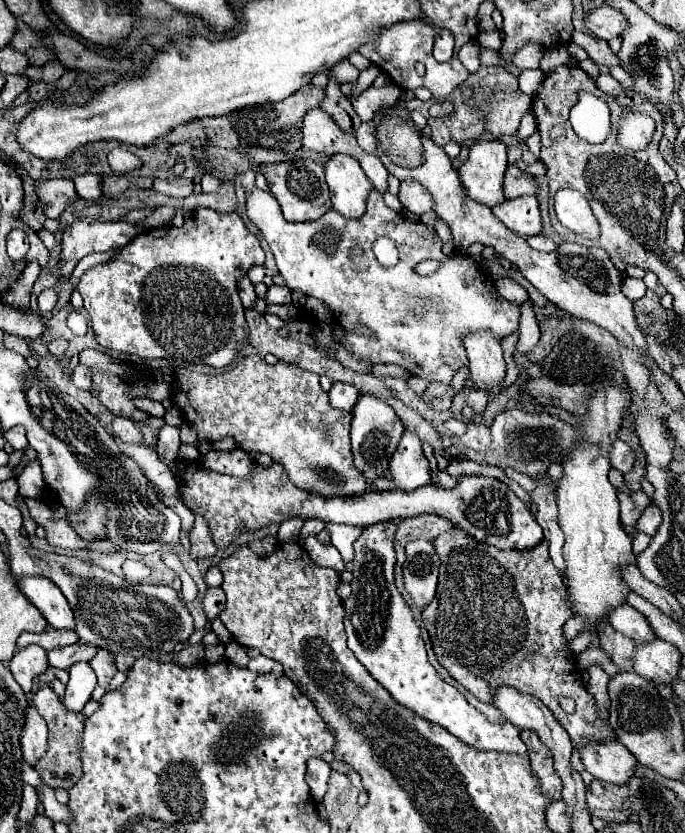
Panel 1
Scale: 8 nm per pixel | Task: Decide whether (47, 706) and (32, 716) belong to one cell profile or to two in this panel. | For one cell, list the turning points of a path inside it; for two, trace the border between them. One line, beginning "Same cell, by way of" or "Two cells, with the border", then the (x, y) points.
Two cells, with the border (32, 704), (46, 721), (48, 729), (46, 753), (43, 758), (36, 762), (34, 767)

